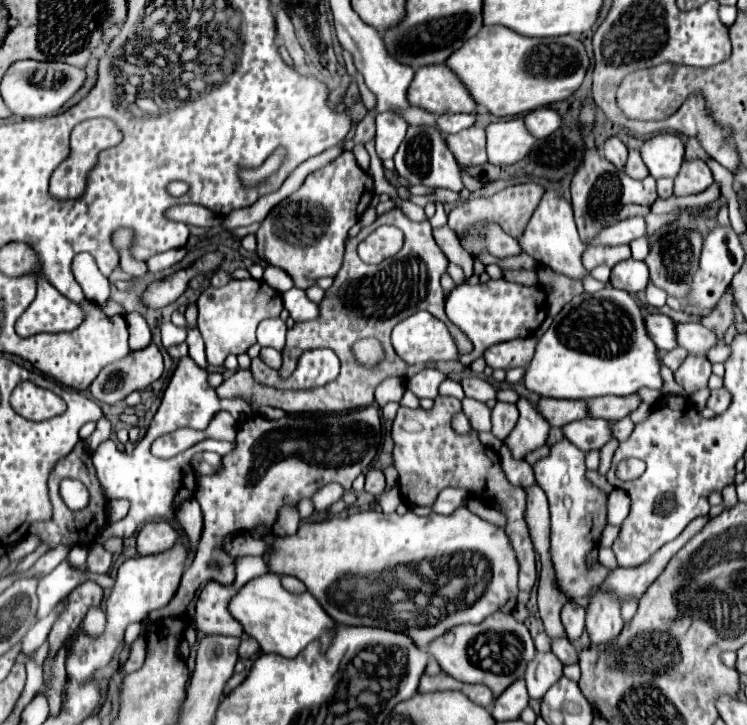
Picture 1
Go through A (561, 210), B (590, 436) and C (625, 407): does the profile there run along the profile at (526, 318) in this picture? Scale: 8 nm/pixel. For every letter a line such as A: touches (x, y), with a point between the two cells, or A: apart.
A: apart
B: apart
C: apart

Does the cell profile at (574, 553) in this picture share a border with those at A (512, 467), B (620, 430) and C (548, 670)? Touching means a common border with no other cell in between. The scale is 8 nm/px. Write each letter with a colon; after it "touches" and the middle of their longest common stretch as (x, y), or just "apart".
A: touches (534, 475)
B: apart
C: apart

